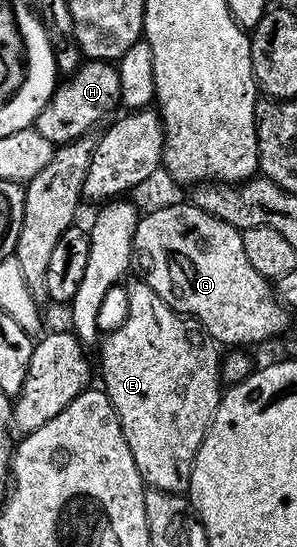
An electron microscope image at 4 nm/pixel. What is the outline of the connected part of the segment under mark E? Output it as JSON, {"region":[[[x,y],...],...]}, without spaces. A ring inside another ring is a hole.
{"region":[[[142,280],[128,284],[127,315],[107,339],[102,339],[102,346],[103,351],[99,354],[103,361],[101,386],[113,404],[117,425],[125,436],[129,452],[133,452],[133,464],[137,464],[137,472],[152,490],[186,495],[197,448],[207,435],[209,424],[219,406],[220,347],[202,326],[178,314],[169,304],[165,304],[161,296],[157,296],[157,292],[153,292],[150,282]]]}

